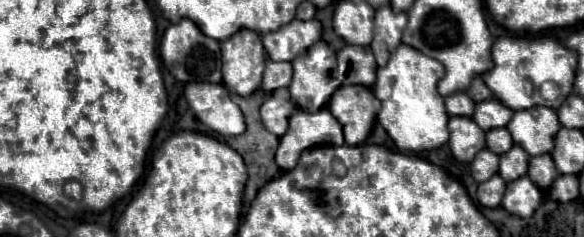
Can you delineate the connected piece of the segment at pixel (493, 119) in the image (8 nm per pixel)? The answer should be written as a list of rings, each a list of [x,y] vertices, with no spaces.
[[[492,98],[492,100],[484,100],[484,102],[476,104],[476,112],[474,112],[472,120],[484,132],[488,132],[490,128],[504,128],[510,122],[512,114],[514,114],[514,110],[506,108],[500,100]]]

